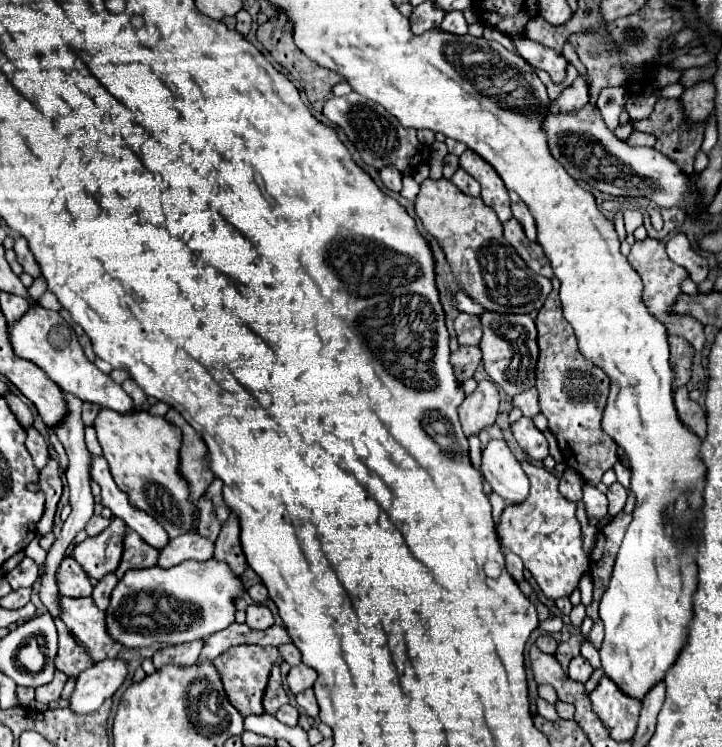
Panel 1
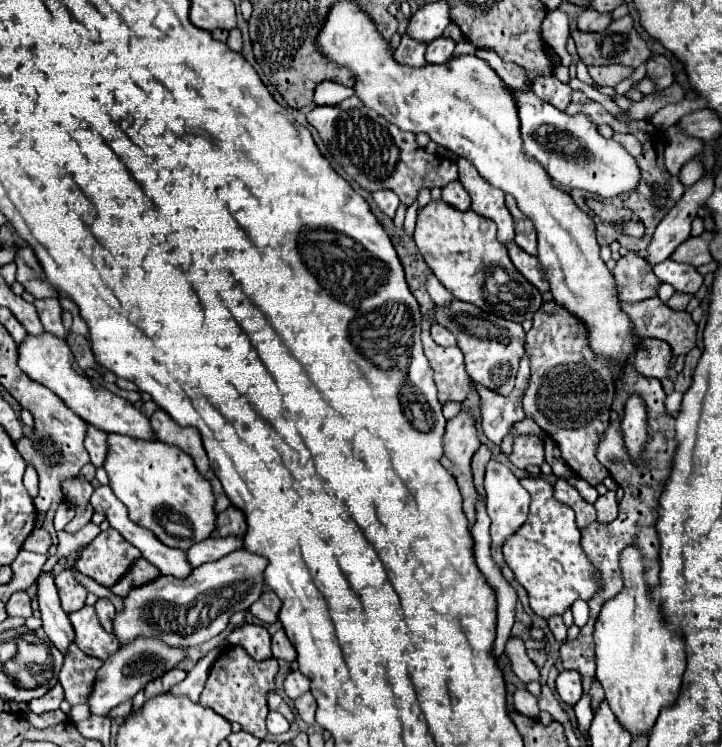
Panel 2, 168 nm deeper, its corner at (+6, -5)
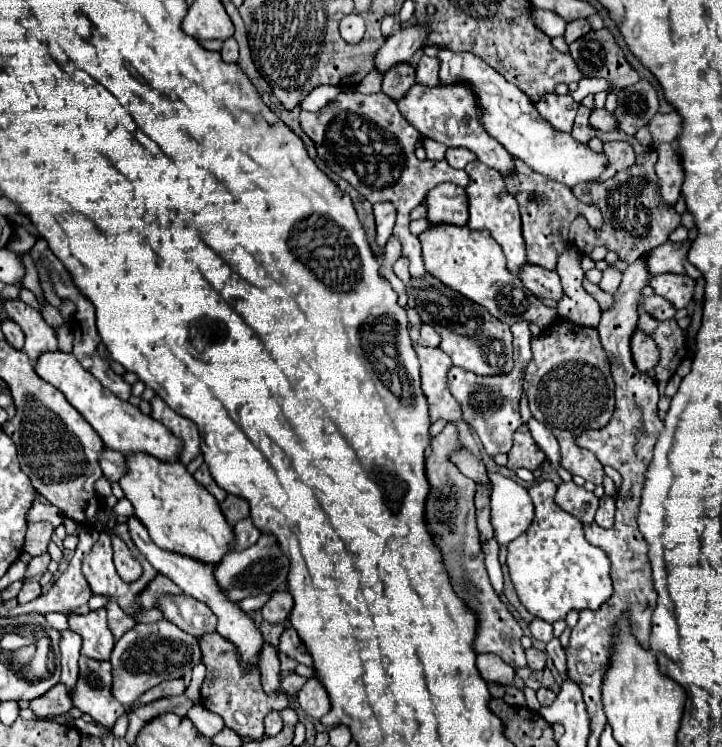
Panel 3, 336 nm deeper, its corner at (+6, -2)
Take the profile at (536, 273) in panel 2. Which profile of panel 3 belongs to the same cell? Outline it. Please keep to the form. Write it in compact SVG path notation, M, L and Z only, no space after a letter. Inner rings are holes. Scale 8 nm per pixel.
M527 264L527 268L523 268L521 282L533 296L553 298L553 300L561 300L563 296L563 288L557 272L547 272L543 268L535 268L533 264Z

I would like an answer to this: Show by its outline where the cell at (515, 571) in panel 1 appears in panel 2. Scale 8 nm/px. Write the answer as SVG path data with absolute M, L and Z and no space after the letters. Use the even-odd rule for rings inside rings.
M491 459L487 463L485 493L487 493L487 513L491 517L491 555L493 555L495 563L499 567L503 567L505 559L503 559L503 553L501 553L501 545L511 533L515 533L527 521L529 493L527 493L527 489L523 489L523 485L511 473L511 469L507 465L503 465L501 461L495 461L495 459Z

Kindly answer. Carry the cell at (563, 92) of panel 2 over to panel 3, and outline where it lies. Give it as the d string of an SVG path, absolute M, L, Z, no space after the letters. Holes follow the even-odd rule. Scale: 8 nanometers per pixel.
M545 96L543 100L539 100L539 104L535 104L537 112L541 114L541 118L551 124L555 130L559 132L571 132L573 128L573 118L577 114L579 104L573 102L571 96Z

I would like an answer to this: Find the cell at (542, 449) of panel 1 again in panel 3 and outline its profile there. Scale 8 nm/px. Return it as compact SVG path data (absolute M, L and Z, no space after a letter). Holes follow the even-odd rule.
M523 424L515 436L513 436L513 448L509 450L509 462L507 468L509 470L517 470L517 468L527 468L531 472L535 472L545 460L545 454L541 452L541 448L535 444L529 428Z

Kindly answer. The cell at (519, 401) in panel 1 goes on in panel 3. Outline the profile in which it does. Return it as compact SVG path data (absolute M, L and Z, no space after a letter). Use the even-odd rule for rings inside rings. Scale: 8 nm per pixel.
M517 322L511 326L513 334L513 350L515 350L515 366L509 374L497 374L497 376L479 376L469 370L451 366L447 372L447 388L451 396L461 406L461 420L467 422L479 436L485 452L489 456L507 454L511 450L513 432L523 424L519 416L519 398L523 392L523 374L525 366L531 360L531 330L529 322Z

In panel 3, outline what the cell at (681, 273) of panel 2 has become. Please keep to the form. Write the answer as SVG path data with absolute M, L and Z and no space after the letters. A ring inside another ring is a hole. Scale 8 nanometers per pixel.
M667 274L667 276L657 276L655 280L651 280L649 286L653 288L653 292L657 296L665 298L667 302L671 302L679 310L679 308L689 306L691 298L693 298L695 282L685 274L681 274L681 276Z

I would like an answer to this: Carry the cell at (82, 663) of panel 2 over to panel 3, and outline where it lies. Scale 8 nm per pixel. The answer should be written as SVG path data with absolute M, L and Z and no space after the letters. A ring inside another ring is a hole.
M81 656L79 668L79 684L75 686L75 696L71 696L73 706L111 730L119 716L131 712L131 706L119 704L111 694L111 664Z

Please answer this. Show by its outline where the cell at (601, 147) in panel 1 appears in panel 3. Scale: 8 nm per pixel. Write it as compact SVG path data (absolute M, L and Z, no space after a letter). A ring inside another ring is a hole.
M439 50L437 60L441 62L441 70L439 70L441 84L463 82L473 90L477 98L481 126L511 156L523 160L535 172L567 184L569 188L573 188L575 184L595 180L603 172L607 156L595 154L587 144L579 144L577 140L573 140L573 136L557 136L557 132L551 132L551 128L547 128L547 124L539 120L539 112L535 110L531 100L527 100L527 96L523 96L519 88L503 80L503 76L499 76L499 72L495 72L489 64L485 64L483 60L479 60L469 52L455 54L447 50Z

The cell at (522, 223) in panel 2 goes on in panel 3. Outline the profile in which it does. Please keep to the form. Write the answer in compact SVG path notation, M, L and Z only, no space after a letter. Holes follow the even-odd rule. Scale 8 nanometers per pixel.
M513 158L513 164L517 168L517 172L513 172L511 176L503 176L503 180L505 180L505 190L509 194L513 194L515 200L519 202L521 220L523 220L523 238L525 238L525 244L527 244L529 264L535 264L535 266L541 266L541 268L547 268L547 270L555 270L557 256L567 246L569 224L577 218L577 214L587 210L587 220L595 228L601 228L603 216L601 216L599 208L587 206L581 200L577 200L573 196L571 188L567 188L565 184L553 182L553 180L537 174L535 170L527 168L527 164L523 164L521 160Z

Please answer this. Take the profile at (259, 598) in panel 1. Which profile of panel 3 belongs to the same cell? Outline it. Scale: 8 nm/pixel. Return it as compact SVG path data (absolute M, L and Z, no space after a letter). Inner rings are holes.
M275 592L271 596L271 600L263 606L261 614L263 614L263 620L277 624L277 622L285 622L289 618L291 608L293 608L293 596L289 592Z

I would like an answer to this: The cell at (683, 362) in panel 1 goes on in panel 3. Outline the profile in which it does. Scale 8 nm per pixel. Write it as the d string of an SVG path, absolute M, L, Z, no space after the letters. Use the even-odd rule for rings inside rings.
M635 330L631 336L631 356L637 370L651 372L659 362L659 348L655 348L655 342L645 332Z

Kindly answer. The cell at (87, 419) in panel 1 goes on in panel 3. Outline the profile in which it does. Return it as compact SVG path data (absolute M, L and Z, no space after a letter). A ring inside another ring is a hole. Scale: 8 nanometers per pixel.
M105 448L101 452L101 468L109 482L119 482L127 474L125 456L119 456L119 452L111 452L109 448Z

